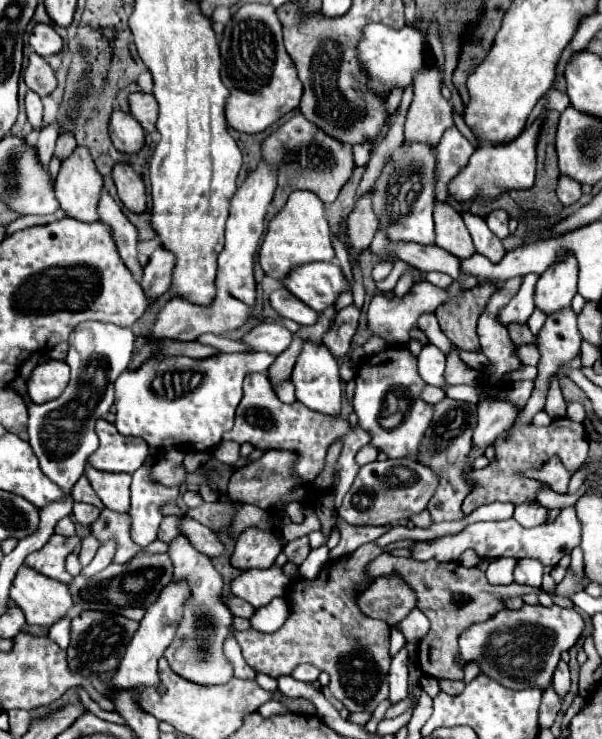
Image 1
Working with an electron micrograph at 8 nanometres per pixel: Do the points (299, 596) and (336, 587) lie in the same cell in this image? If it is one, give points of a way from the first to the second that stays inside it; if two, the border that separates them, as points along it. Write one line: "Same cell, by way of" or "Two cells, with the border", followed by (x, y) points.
Same cell, by way of (304, 605), (307, 597)

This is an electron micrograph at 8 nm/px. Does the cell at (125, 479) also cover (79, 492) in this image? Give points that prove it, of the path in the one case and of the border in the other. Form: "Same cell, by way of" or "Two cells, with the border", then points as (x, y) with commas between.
Two cells, with the border (84, 475), (89, 479), (90, 485), (93, 487), (94, 493), (97, 493), (97, 496), (101, 499), (101, 502), (104, 504), (104, 507)

